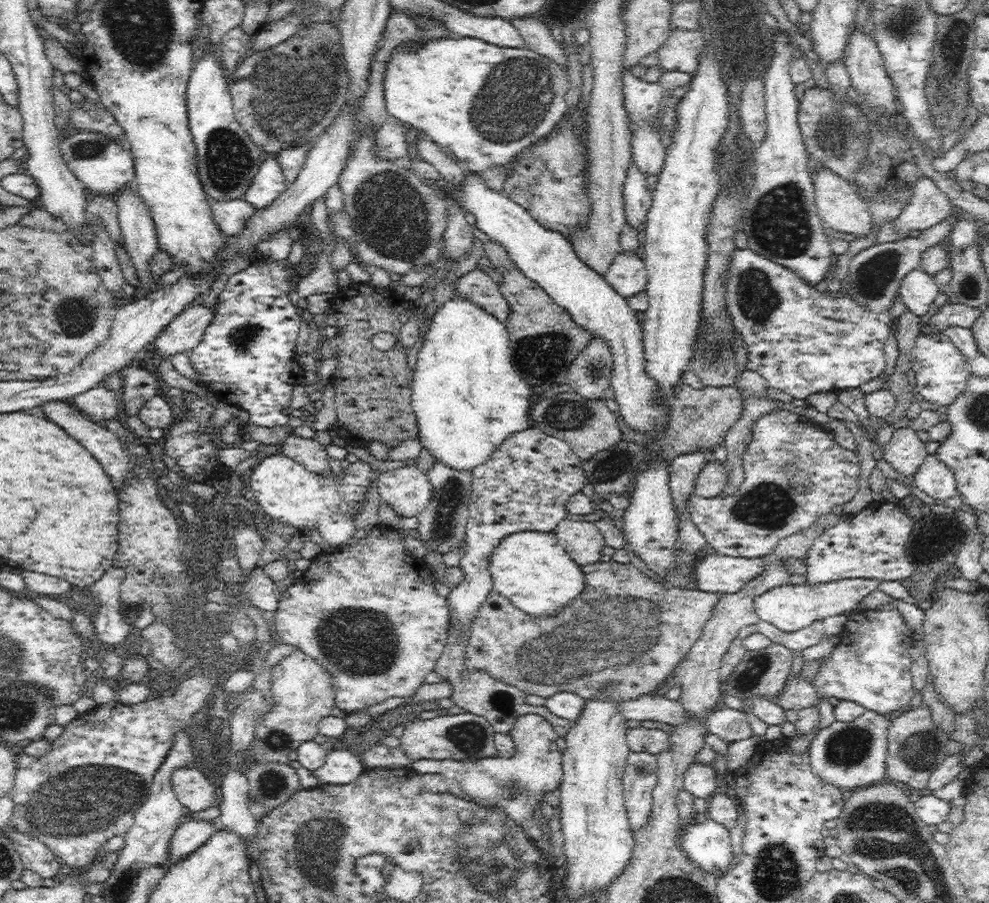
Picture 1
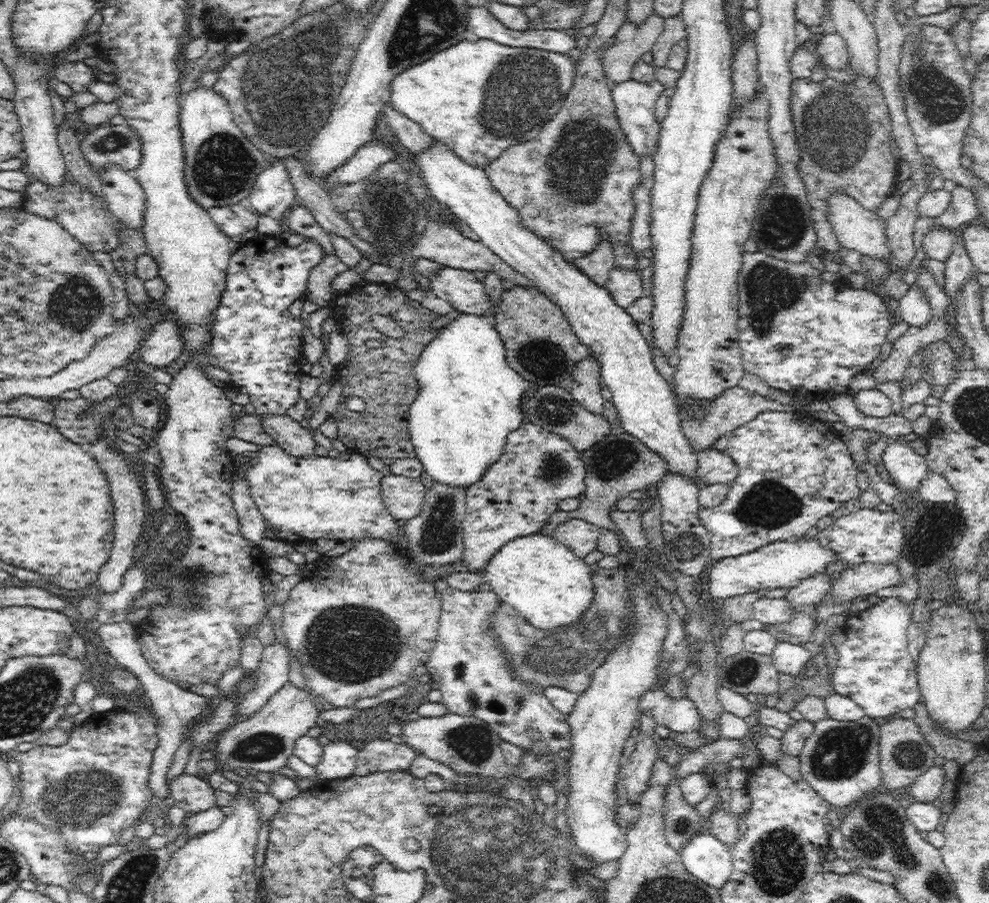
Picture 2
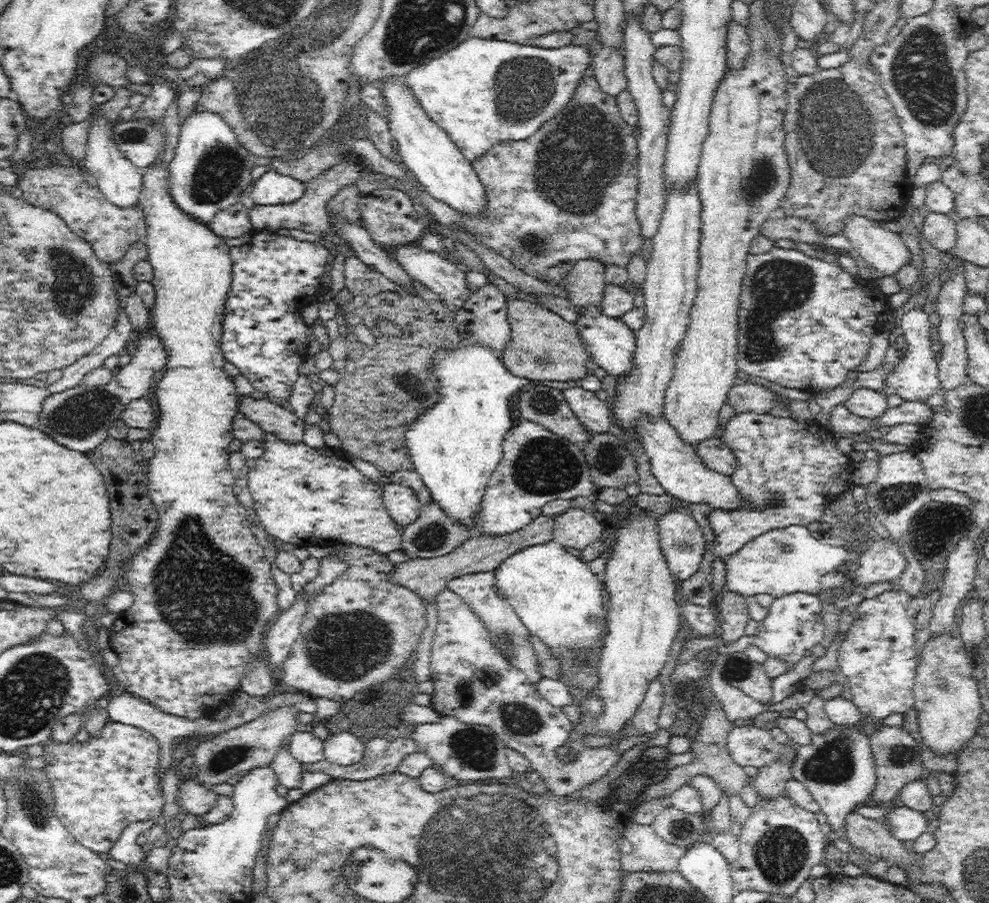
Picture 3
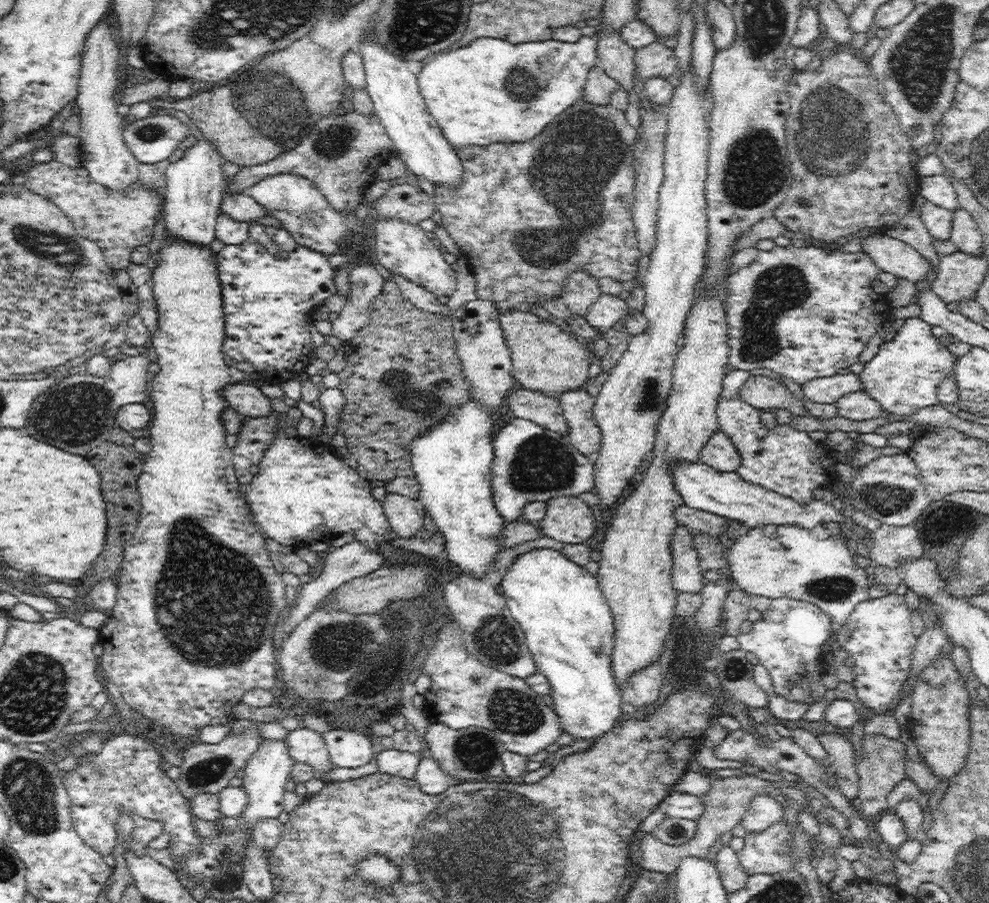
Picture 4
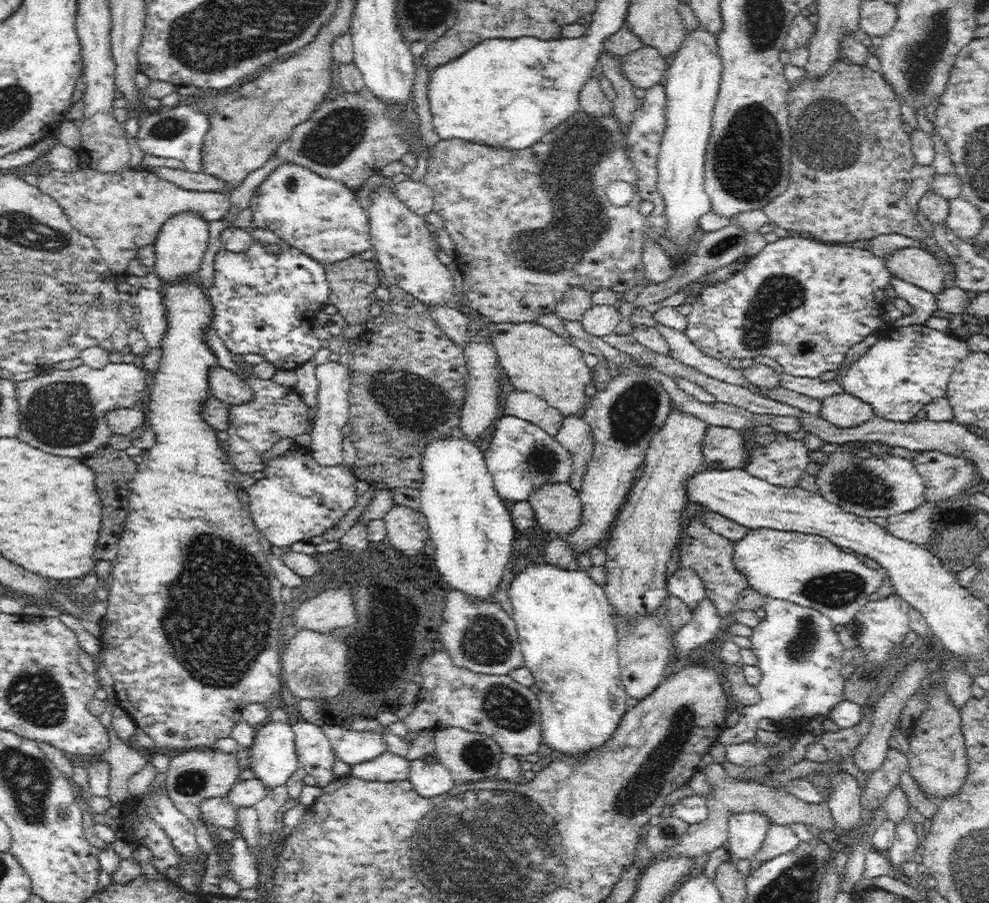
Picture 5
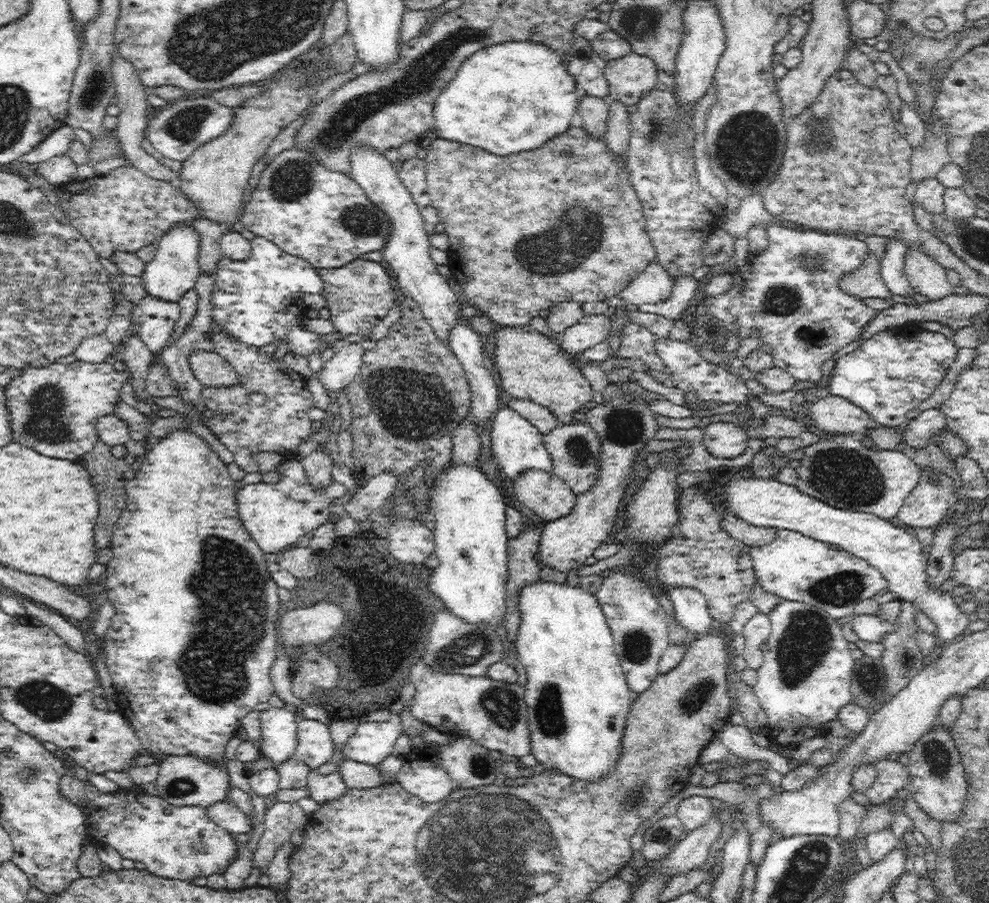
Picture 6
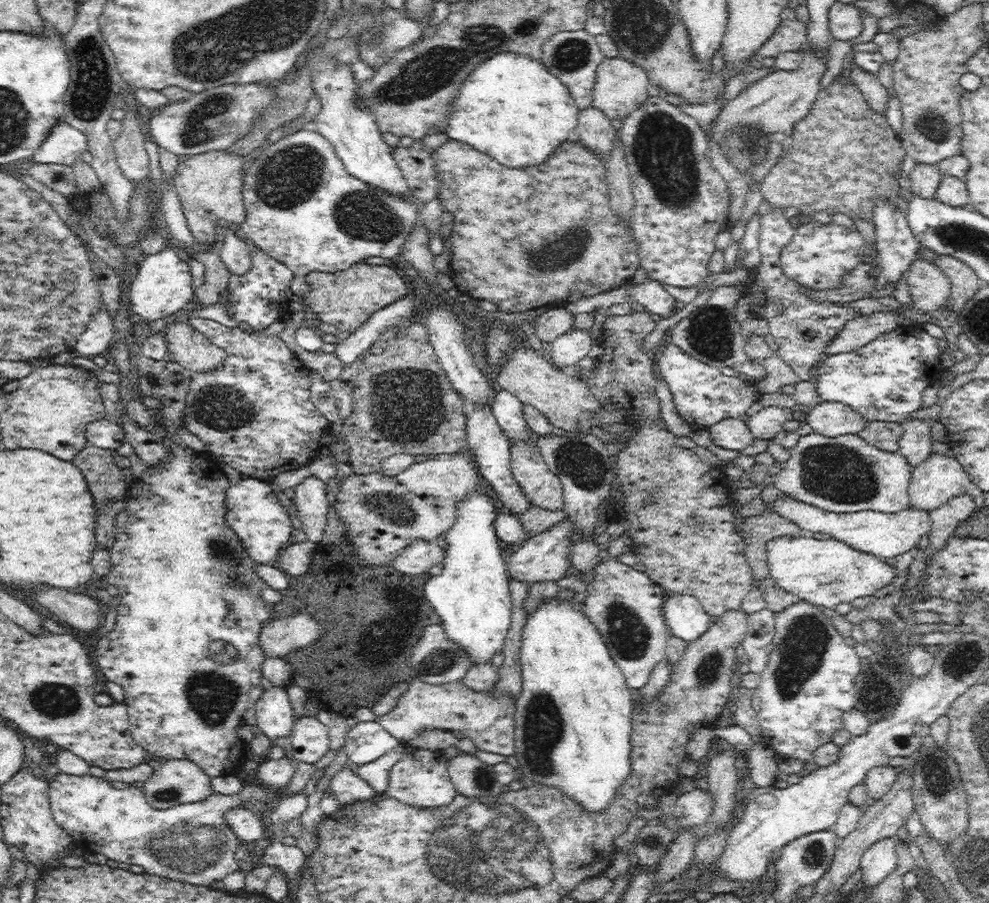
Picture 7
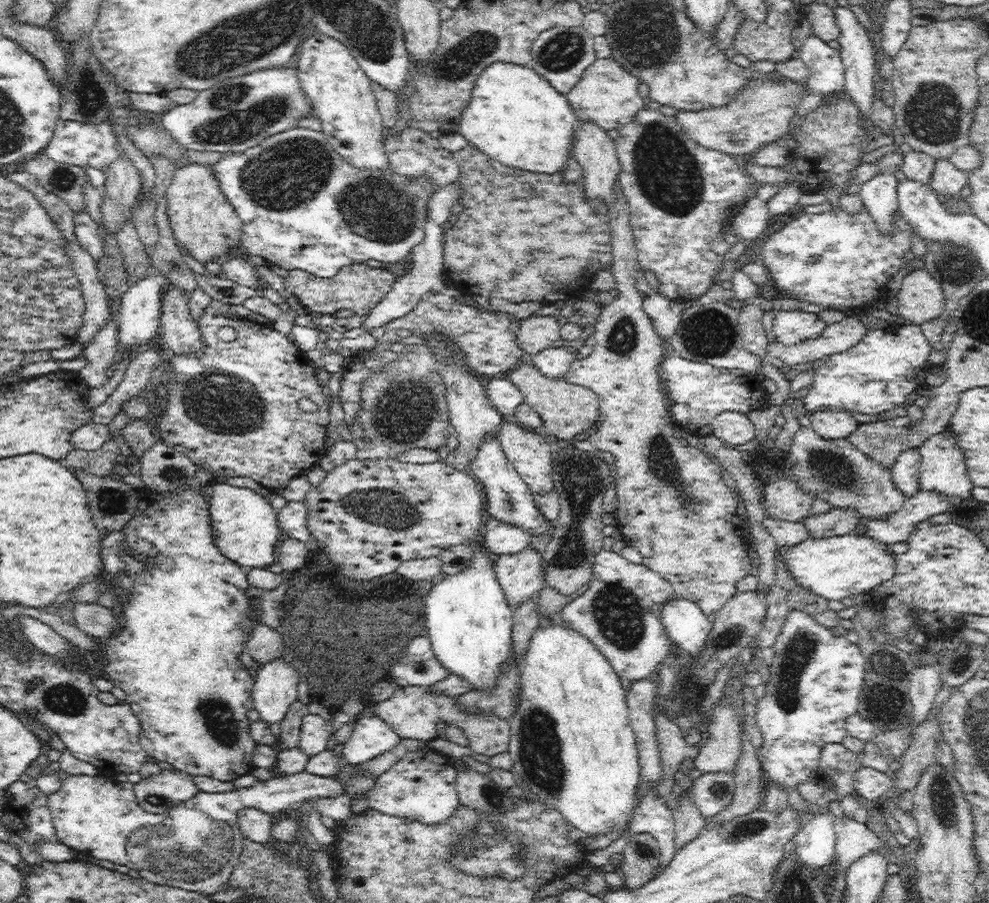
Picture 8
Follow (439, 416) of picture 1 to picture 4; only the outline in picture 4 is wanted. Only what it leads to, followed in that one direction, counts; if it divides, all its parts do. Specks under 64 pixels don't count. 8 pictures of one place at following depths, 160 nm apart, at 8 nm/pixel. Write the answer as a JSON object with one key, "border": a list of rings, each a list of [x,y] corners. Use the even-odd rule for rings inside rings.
{"border":[[[474,399],[456,407],[446,418],[445,422],[434,430],[417,436],[411,444],[411,463],[414,476],[420,485],[419,499],[429,512],[434,523],[438,526],[440,535],[445,539],[444,557],[463,569],[462,575],[472,575],[477,580],[490,570],[496,554],[502,550],[498,536],[506,522],[496,510],[492,498],[491,466],[494,462],[494,445],[492,445],[492,428],[496,416],[490,409],[480,405]]]}

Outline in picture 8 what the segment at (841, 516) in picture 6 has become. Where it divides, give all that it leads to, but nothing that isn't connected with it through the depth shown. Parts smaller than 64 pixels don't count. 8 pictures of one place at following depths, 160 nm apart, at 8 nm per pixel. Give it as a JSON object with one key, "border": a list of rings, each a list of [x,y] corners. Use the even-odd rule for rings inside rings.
{"border":[[[919,490],[905,499],[903,507],[899,508],[898,512],[886,516],[886,520],[861,518],[859,524],[864,527],[866,537],[888,547],[897,543],[908,543],[917,525],[935,515],[947,512],[951,500],[950,496],[933,490]]]}

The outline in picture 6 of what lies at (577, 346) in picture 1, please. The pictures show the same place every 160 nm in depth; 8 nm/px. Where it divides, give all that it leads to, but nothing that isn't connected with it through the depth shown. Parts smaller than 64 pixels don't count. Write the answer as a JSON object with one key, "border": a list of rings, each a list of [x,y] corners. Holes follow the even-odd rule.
{"border":[[[504,327],[495,332],[495,374],[500,390],[518,399],[532,399],[552,411],[559,424],[575,422],[579,411],[593,405],[592,387],[580,371],[576,358],[568,355],[560,342],[543,333],[522,327]]]}

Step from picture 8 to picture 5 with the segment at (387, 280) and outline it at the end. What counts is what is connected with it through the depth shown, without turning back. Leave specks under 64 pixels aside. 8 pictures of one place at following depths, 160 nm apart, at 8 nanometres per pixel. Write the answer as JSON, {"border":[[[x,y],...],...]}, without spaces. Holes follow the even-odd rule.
{"border":[[[353,257],[346,260],[324,266],[326,280],[330,285],[330,296],[327,303],[338,308],[338,312],[346,319],[351,326],[356,324],[366,324],[370,321],[370,304],[379,303],[375,290],[379,287],[377,265],[374,260],[361,260]]]}

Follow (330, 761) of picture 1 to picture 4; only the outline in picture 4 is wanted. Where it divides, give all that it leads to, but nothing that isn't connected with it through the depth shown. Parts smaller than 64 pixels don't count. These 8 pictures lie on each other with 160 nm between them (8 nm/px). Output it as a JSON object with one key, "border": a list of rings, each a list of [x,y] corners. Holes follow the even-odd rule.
{"border":[[[330,729],[323,734],[330,760],[335,767],[358,768],[372,760],[371,735],[358,731]]]}

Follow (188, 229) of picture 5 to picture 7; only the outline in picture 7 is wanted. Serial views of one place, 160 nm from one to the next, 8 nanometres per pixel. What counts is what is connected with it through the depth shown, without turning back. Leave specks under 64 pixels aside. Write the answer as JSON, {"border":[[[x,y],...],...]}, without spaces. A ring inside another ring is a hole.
{"border":[[[166,246],[162,252],[144,256],[139,266],[138,273],[128,286],[129,310],[134,321],[151,323],[162,319],[182,310],[194,299],[190,266],[182,261],[176,249]]]}

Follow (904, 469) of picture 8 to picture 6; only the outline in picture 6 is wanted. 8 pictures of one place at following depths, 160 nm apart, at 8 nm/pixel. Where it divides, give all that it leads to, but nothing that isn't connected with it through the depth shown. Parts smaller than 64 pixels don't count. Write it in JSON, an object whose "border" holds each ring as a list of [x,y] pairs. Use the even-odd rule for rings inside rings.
{"border":[[[930,408],[903,426],[901,438],[912,448],[924,448],[934,435],[944,429],[946,429],[946,419],[942,409]]]}

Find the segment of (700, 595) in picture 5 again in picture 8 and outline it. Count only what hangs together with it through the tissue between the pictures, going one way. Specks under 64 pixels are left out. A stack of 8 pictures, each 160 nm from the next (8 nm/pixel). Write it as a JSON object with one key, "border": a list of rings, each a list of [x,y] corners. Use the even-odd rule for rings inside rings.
{"border":[[[672,598],[661,612],[661,623],[672,642],[697,659],[702,654],[713,622],[698,605],[684,598]]]}

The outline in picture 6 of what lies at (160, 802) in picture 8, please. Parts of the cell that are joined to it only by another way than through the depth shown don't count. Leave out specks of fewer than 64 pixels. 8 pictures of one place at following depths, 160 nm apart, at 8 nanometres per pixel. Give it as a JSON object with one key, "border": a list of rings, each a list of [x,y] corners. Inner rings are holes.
{"border":[[[168,755],[159,761],[160,770],[156,778],[157,794],[169,804],[175,806],[200,806],[210,807],[221,801],[227,800],[228,771],[225,767],[218,767],[206,759],[200,759],[192,755],[174,756]]]}

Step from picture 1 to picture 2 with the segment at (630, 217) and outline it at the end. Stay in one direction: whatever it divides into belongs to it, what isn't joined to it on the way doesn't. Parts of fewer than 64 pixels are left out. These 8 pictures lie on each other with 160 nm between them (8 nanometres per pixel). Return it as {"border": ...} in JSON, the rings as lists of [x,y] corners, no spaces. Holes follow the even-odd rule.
{"border":[[[638,184],[634,188],[635,209],[631,220],[630,247],[636,257],[643,258],[642,252],[651,248],[651,190]]]}

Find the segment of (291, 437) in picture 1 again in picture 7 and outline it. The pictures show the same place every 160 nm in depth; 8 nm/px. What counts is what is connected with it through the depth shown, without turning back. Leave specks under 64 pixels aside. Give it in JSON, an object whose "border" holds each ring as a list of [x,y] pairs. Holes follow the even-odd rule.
{"border":[[[173,322],[168,329],[163,329],[163,332],[168,352],[172,354],[172,360],[191,372],[208,372],[208,370],[214,370],[216,366],[224,364],[226,355],[222,348],[216,346],[207,336],[198,332],[188,322],[186,324]]]}

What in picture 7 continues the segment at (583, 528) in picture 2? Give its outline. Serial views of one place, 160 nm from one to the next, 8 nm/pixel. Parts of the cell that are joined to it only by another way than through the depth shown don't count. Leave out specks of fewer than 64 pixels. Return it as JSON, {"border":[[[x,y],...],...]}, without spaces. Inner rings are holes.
{"border":[[[535,438],[510,442],[511,473],[534,506],[560,510],[564,506],[562,483],[551,472]]]}

